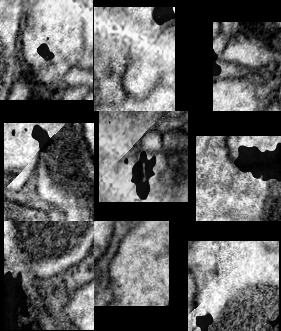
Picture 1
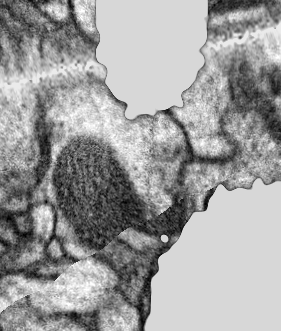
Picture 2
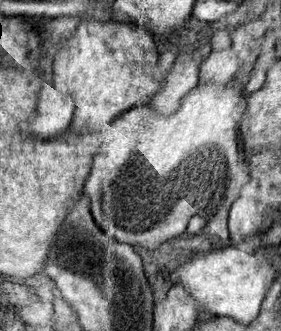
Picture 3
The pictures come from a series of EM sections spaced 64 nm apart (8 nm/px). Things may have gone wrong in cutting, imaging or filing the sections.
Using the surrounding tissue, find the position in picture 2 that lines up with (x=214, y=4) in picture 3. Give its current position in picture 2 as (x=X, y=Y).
(x=54, y=5)

